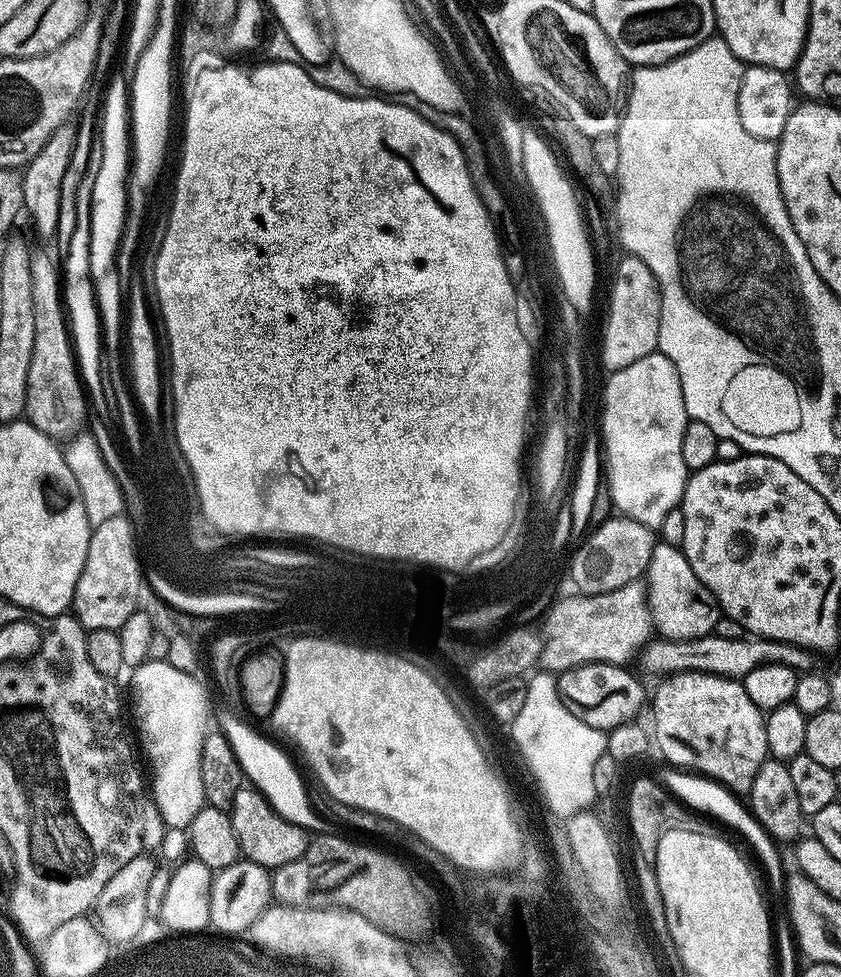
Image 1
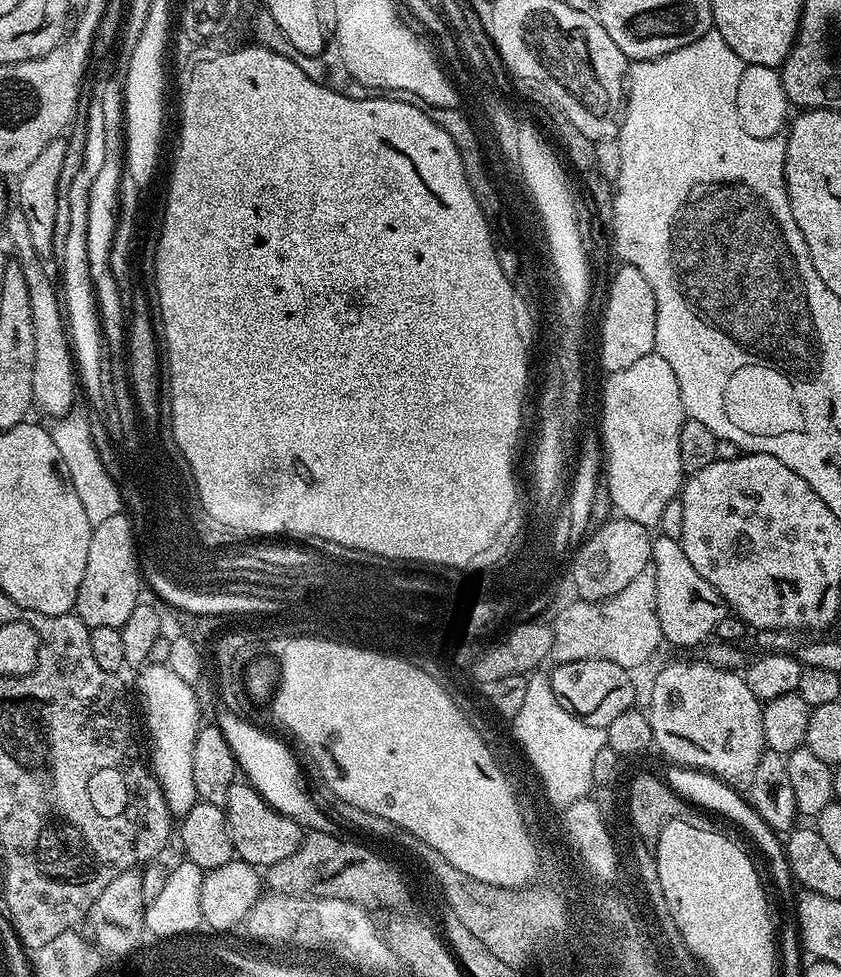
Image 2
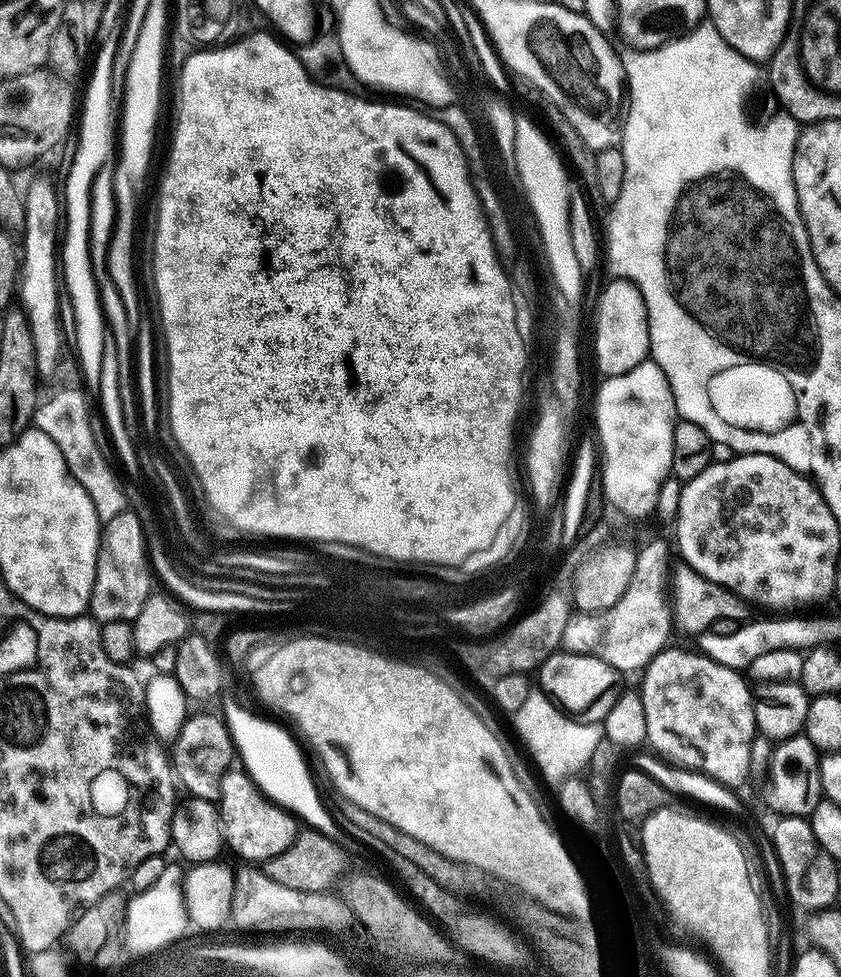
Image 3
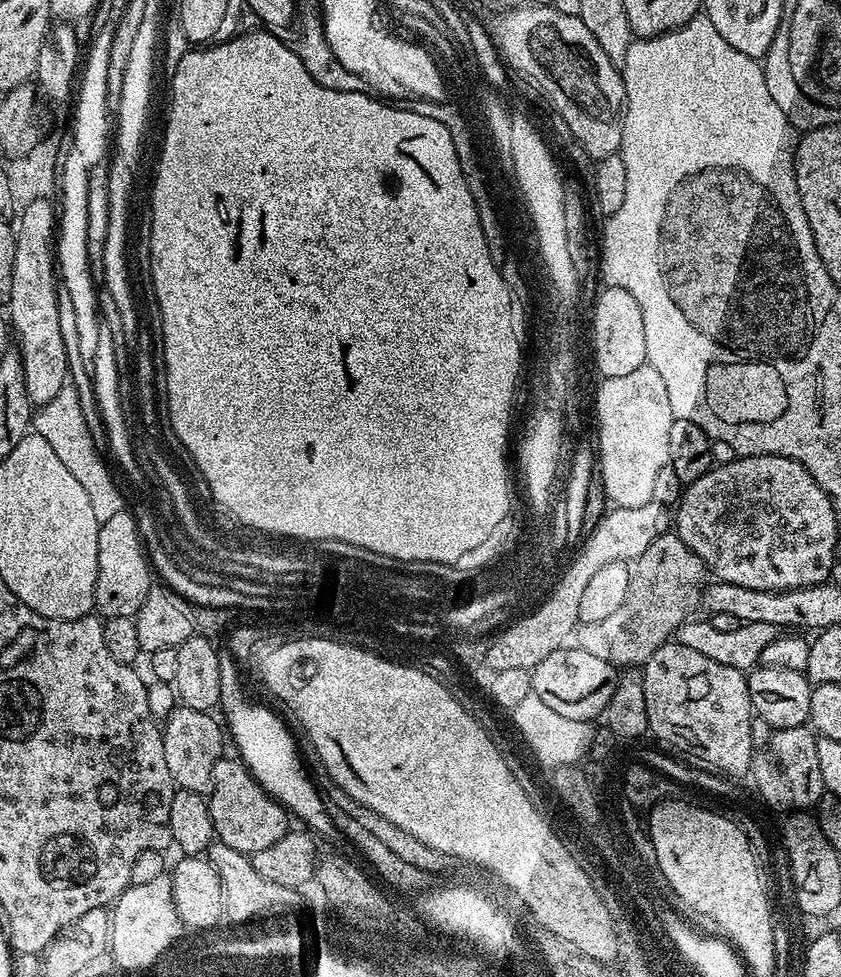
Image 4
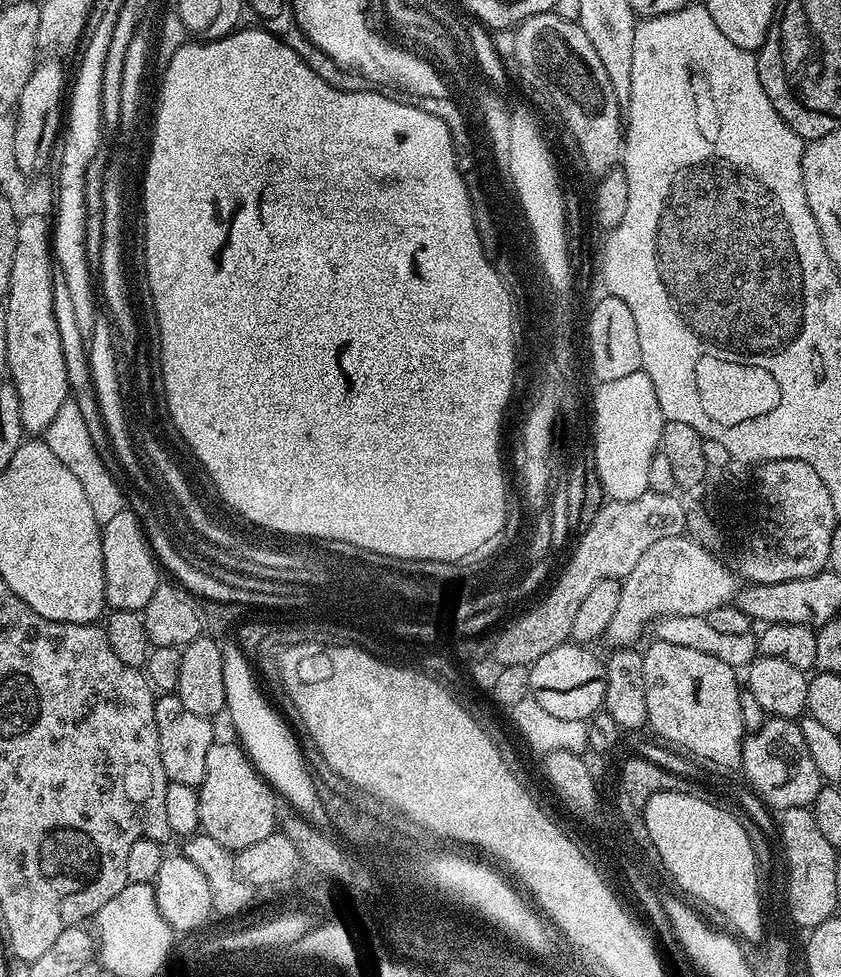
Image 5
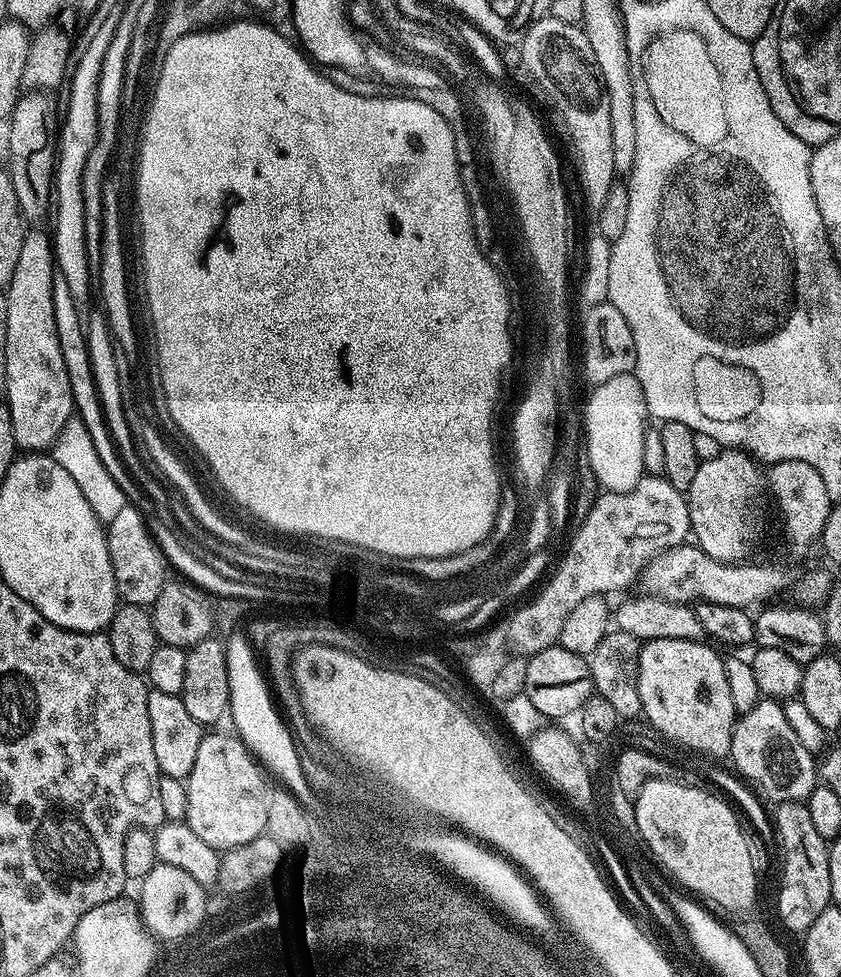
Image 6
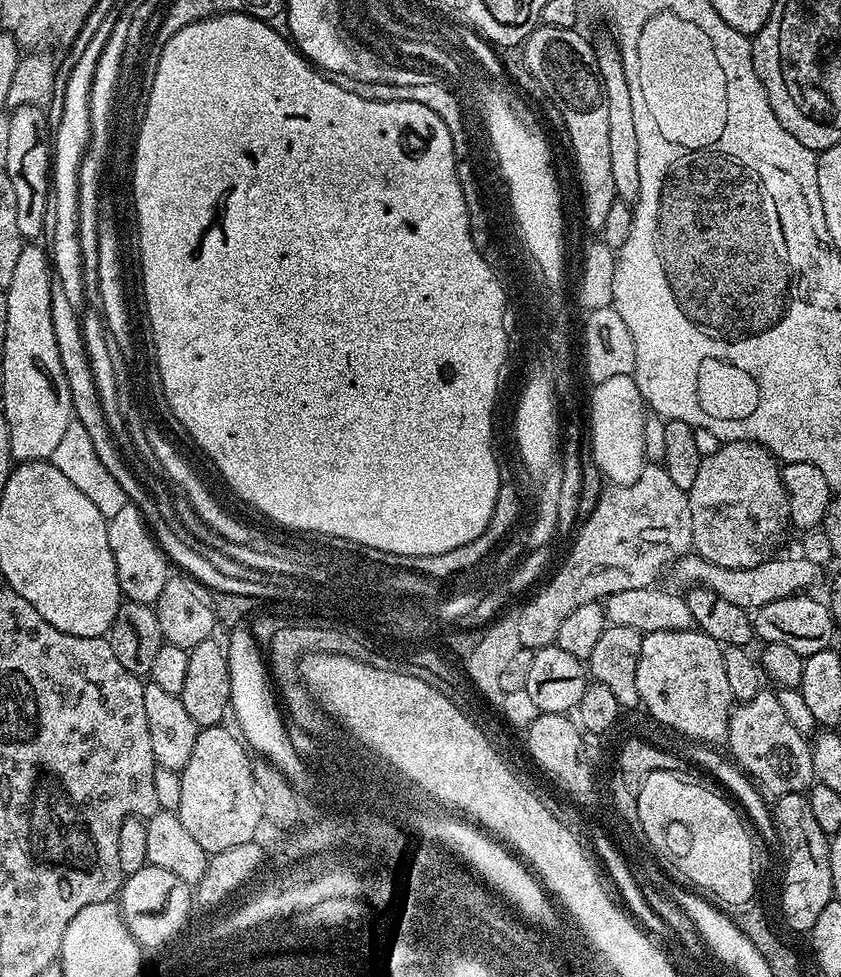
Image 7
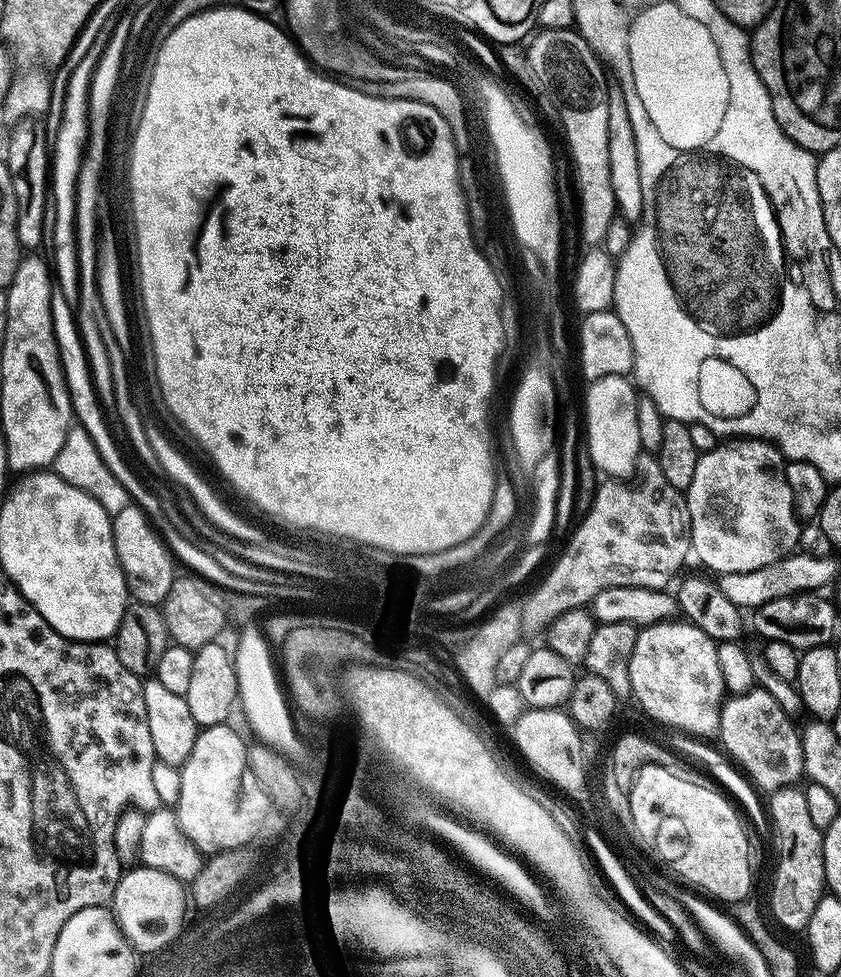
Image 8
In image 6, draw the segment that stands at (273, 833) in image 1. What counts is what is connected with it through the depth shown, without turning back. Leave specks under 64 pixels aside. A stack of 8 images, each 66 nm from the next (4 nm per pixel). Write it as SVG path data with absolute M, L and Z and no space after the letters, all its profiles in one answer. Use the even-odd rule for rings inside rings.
M212 730L198 746L198 759L186 781L186 823L206 846L227 850L246 846L268 831L269 777L247 746L231 731ZM265 776L265 777L264 777ZM268 779L268 780L267 780Z

